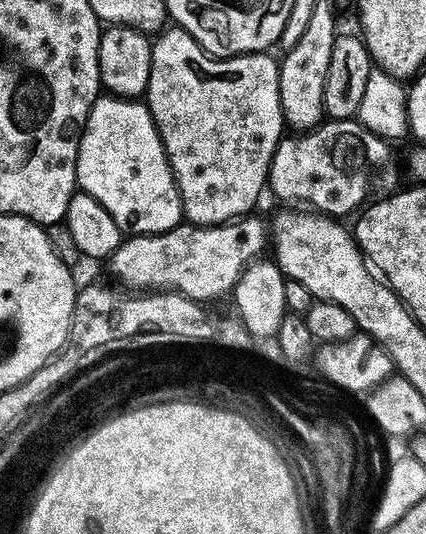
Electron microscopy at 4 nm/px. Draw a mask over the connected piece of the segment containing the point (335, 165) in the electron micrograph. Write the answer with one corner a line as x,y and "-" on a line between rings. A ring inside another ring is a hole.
328,119
312,132
291,134
279,143
271,163
270,195
332,218
358,213
368,203
371,183
390,166
391,148
358,119

